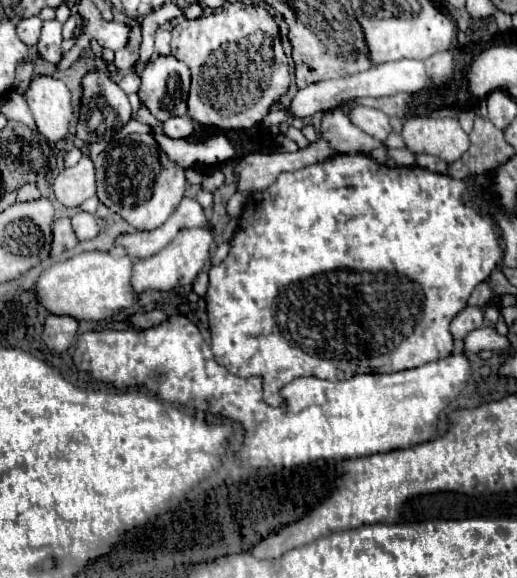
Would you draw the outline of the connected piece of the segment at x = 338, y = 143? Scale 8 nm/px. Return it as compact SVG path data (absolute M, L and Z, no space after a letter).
M340 108L322 114L320 136L328 140L338 154L370 154L372 148L382 146L382 142L356 128Z

